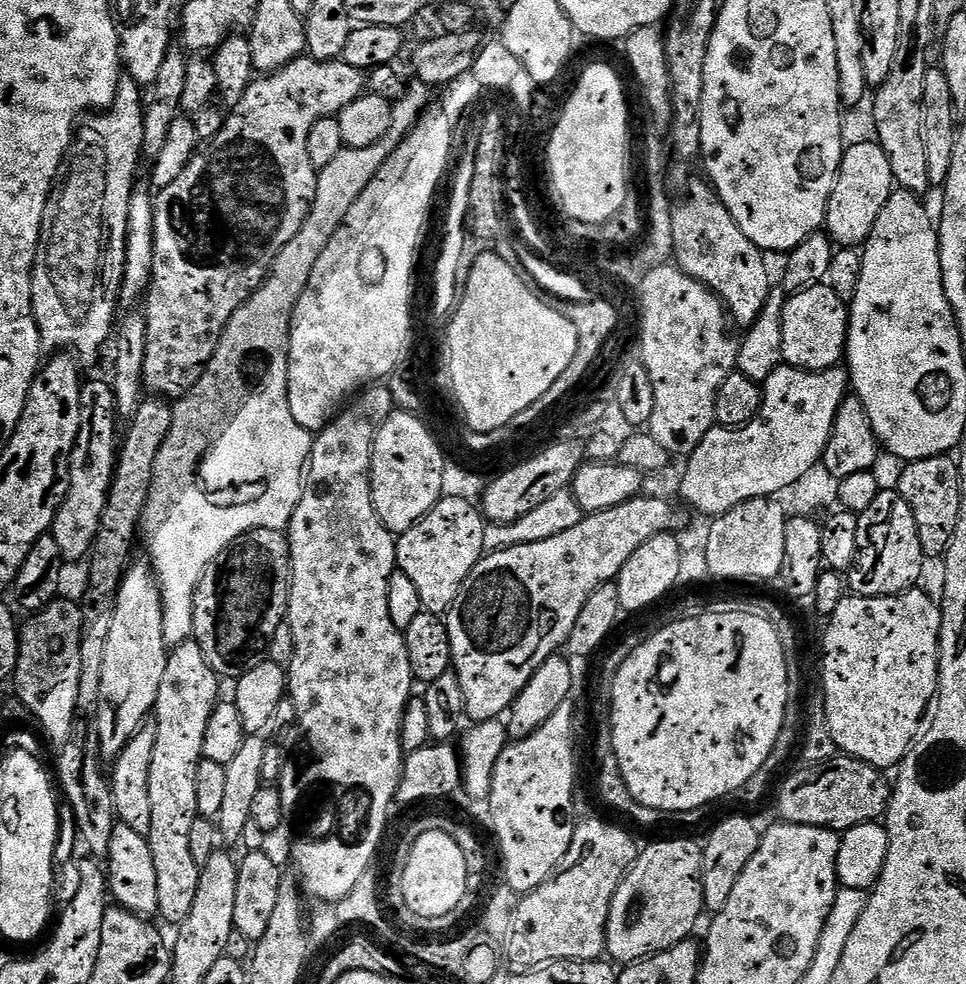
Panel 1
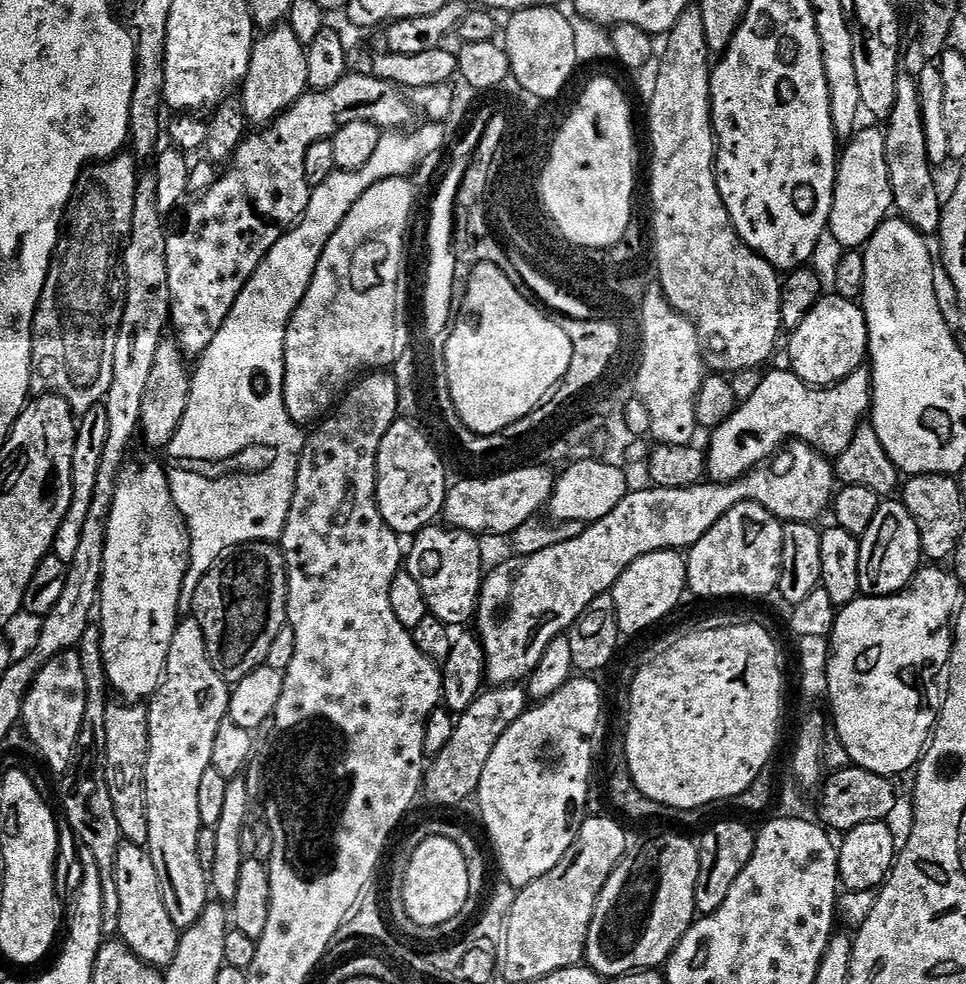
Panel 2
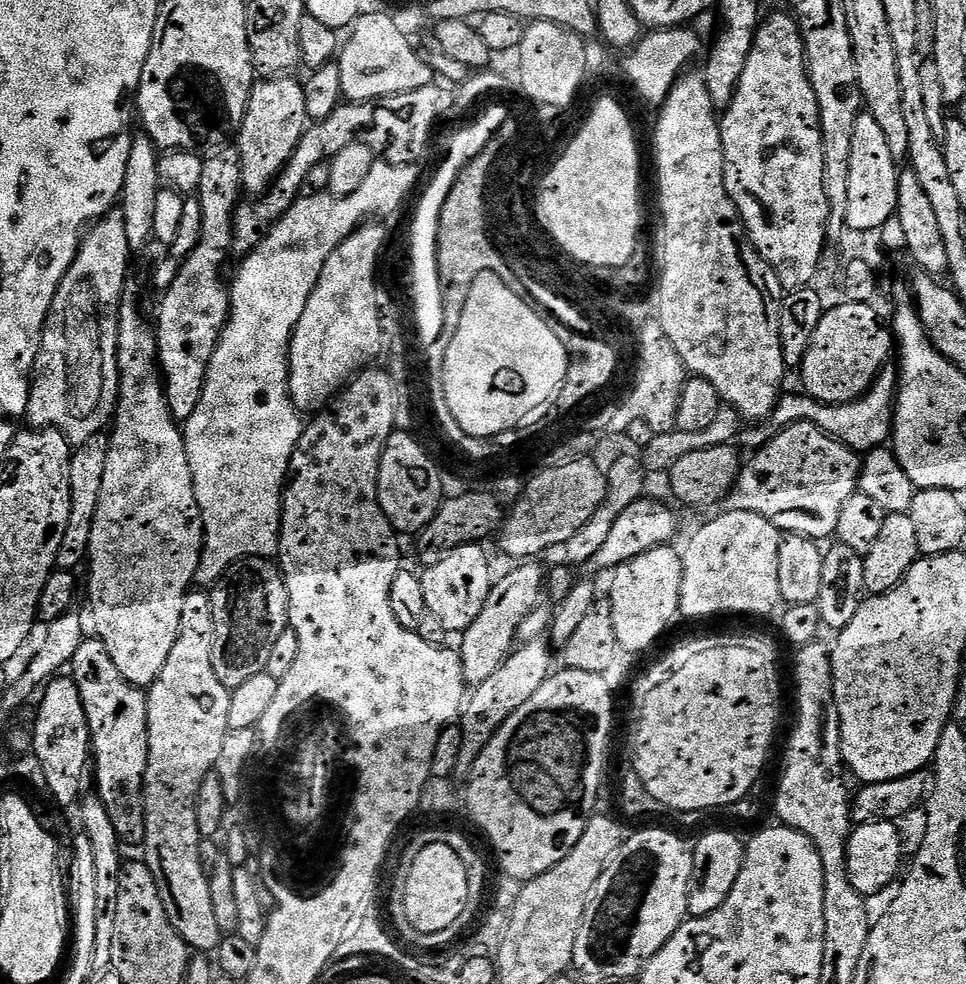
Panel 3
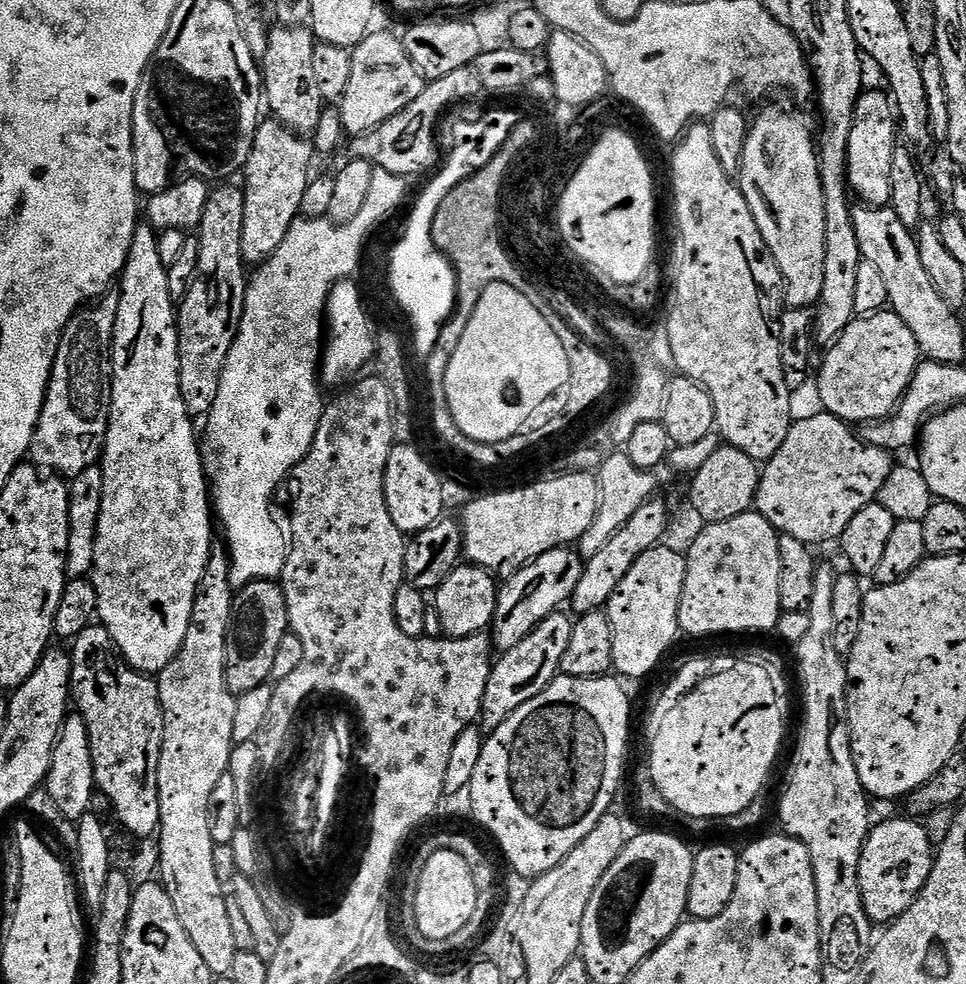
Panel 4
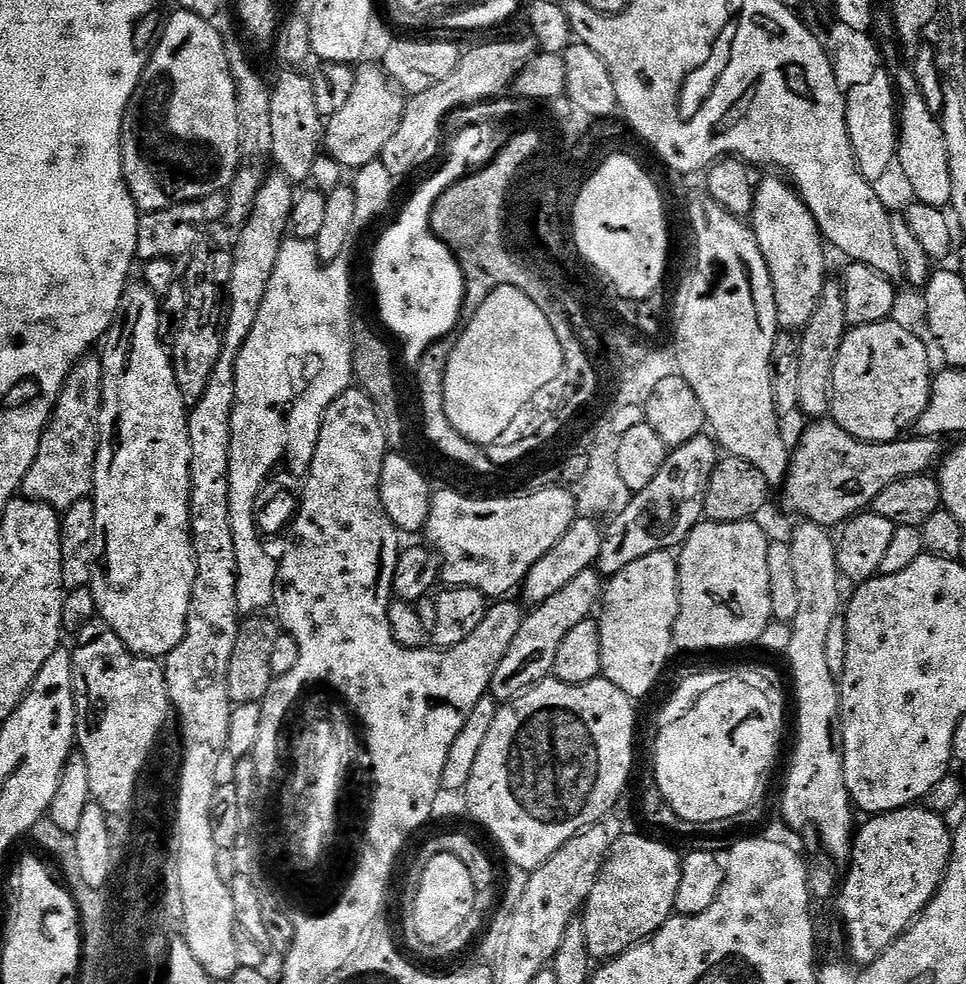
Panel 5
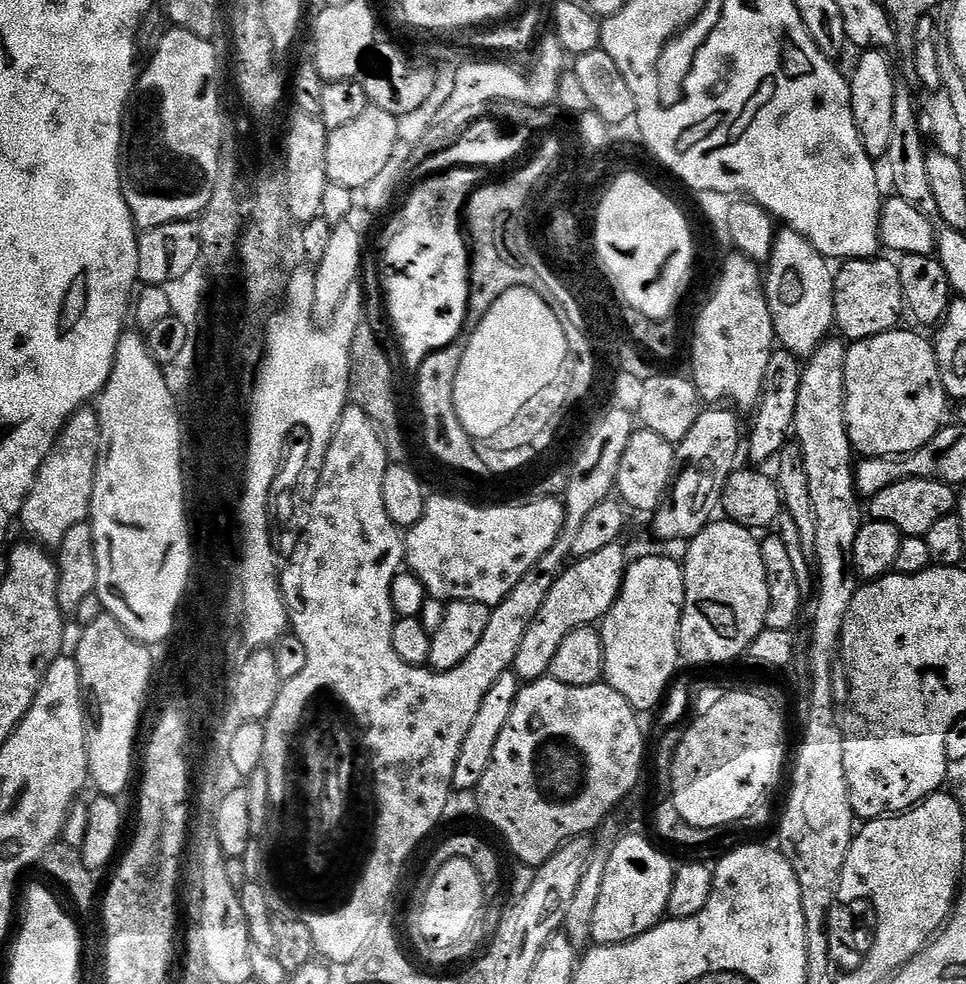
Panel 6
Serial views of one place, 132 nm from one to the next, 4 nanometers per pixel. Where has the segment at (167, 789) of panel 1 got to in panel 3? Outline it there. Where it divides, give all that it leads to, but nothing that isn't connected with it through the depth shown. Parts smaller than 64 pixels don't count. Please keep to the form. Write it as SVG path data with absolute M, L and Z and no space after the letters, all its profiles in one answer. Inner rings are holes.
M192 590L188 597L182 602L182 622L178 622L178 638L174 642L174 650L170 650L170 658L166 658L166 666L162 666L162 674L147 689L148 698L148 769L144 779L144 813L146 814L146 834L142 845L143 851L148 851L146 863L154 878L158 882L158 890L162 898L162 906L166 906L166 914L174 926L178 935L188 943L189 949L200 954L212 954L220 947L222 933L214 918L214 905L210 898L210 876L205 872L200 857L200 841L202 839L198 828L198 814L196 813L196 799L200 793L202 782L215 769L218 762L218 754L222 754L222 742L226 742L226 734L230 730L228 719L230 718L231 691L222 682L218 682L218 674L214 674L214 610L212 609L212 598L207 591Z

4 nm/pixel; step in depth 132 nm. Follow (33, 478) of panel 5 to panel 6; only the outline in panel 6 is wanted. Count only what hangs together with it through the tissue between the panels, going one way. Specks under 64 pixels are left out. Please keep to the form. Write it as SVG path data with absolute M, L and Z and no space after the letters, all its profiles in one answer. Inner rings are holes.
M85 406L77 410L42 462L40 473L22 506L18 524L32 535L29 537L35 543L49 550L59 549L67 532L89 519L96 467L100 461L100 430L100 414L95 407Z

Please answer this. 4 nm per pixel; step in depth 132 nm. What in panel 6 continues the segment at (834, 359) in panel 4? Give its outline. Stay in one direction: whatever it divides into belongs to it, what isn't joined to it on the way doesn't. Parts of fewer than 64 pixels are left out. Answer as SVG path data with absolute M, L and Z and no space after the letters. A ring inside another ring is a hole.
M893 330L874 338L857 340L848 344L846 354L846 430L853 449L861 457L908 456L914 450L926 446L945 427L944 415L950 401L942 386L940 367L936 361L936 350L931 339L916 332Z

